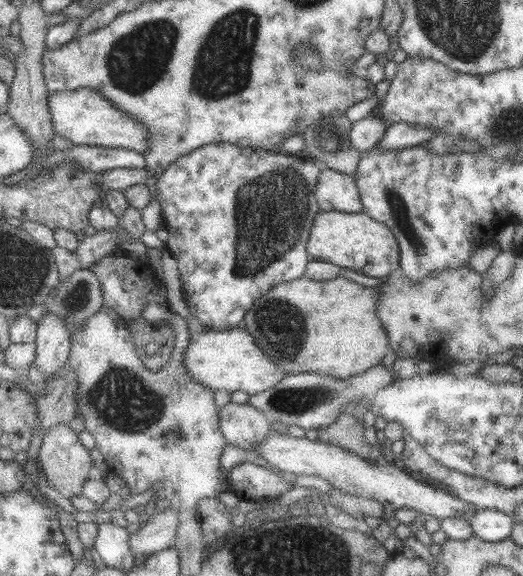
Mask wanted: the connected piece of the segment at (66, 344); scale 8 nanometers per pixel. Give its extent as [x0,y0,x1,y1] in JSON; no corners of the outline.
[35,314,73,378]

